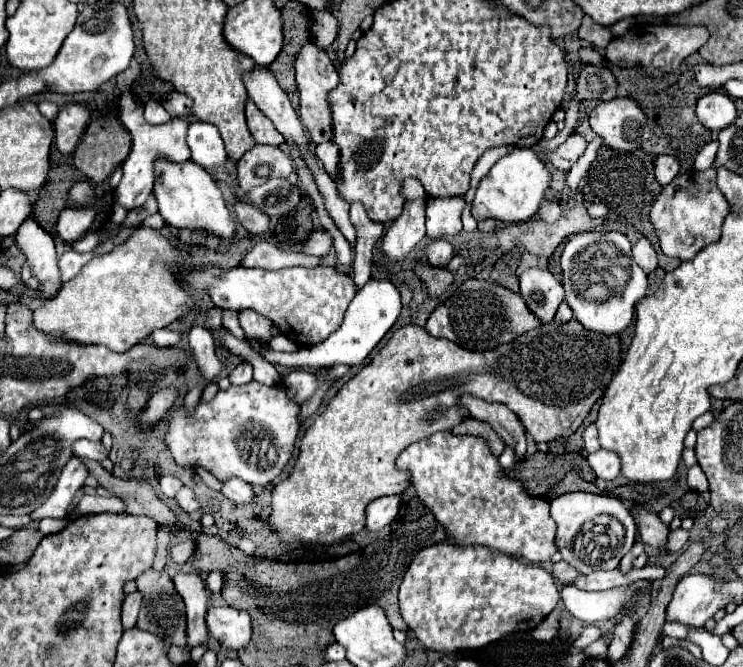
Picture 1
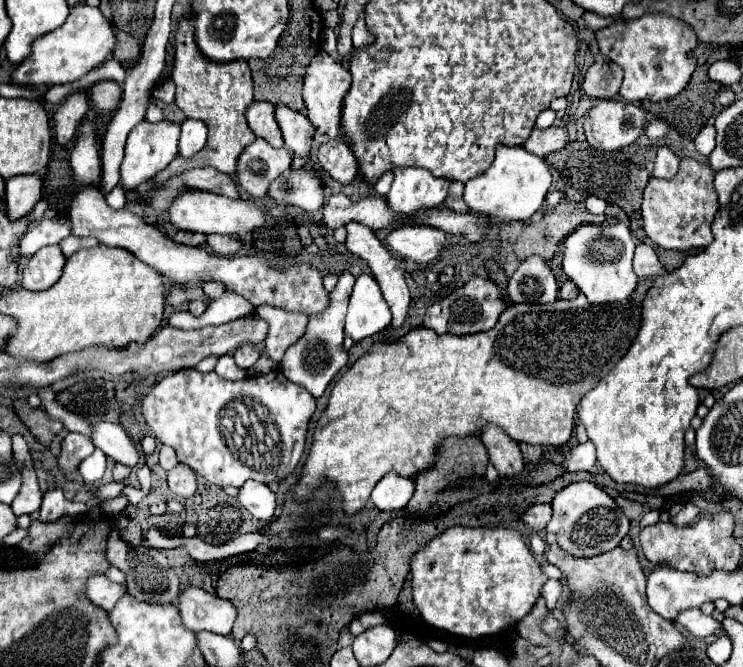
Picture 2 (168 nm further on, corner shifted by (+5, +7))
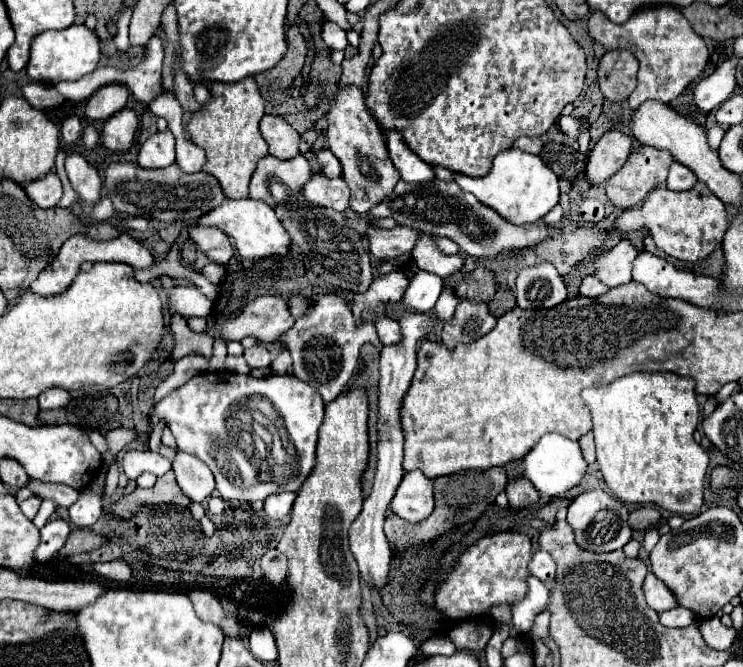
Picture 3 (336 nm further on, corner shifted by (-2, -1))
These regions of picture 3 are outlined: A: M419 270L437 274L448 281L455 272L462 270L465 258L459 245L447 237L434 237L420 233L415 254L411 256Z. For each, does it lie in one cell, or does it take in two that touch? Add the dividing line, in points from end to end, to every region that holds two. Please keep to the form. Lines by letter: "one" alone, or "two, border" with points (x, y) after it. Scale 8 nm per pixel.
A: two, border (433, 238), (435, 245), (446, 254), (459, 253)

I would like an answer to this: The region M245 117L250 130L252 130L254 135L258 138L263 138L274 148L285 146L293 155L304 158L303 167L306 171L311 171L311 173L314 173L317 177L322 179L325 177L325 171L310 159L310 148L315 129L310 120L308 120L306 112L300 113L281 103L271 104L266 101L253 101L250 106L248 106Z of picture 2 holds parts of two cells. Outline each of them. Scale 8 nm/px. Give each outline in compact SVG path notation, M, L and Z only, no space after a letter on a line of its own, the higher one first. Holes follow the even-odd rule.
M253 101L248 106L245 117L250 130L258 138L263 138L274 148L285 146L284 139L273 113L273 104L266 101Z
M277 103L273 104L273 113L286 149L289 149L289 152L293 155L304 158L303 167L306 171L311 171L311 173L323 179L325 171L310 159L310 148L315 129L308 120L306 112L300 113L289 108L289 106L285 106L285 104Z

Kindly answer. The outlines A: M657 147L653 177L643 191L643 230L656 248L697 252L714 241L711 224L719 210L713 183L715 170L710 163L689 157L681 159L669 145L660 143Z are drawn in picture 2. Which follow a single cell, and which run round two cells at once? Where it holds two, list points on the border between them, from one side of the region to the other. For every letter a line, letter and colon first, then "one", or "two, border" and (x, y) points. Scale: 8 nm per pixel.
A: two, border (681, 159), (677, 172), (669, 179), (653, 177)

